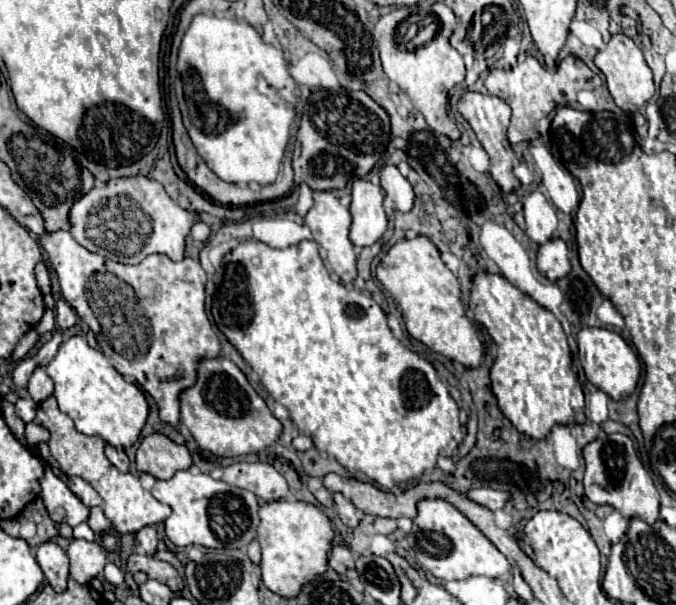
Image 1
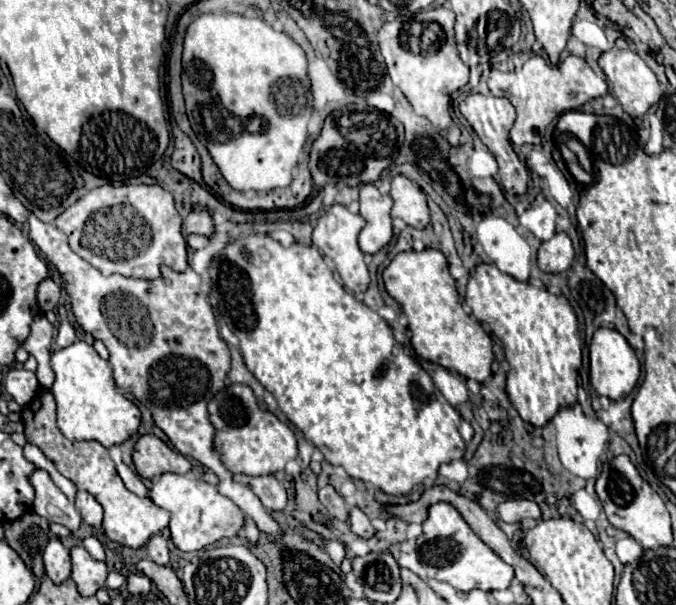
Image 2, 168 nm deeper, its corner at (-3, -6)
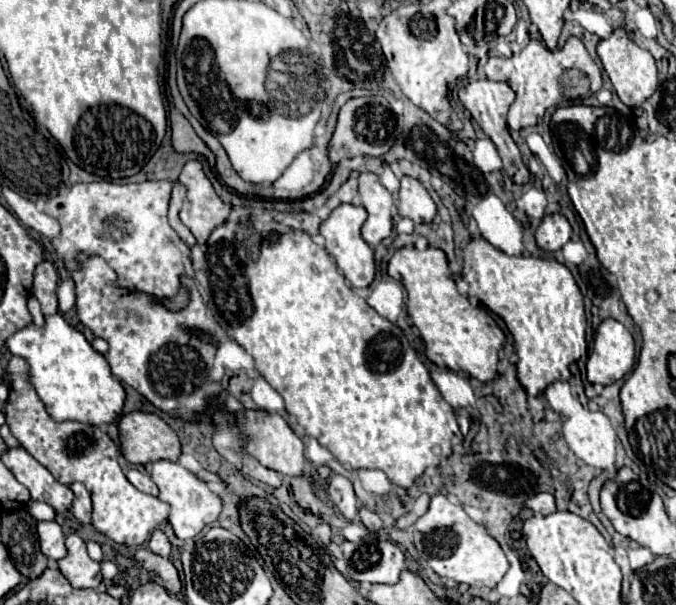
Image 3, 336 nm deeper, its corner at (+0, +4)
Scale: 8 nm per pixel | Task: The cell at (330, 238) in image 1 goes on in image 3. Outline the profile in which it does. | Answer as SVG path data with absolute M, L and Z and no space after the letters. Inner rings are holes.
M341 203L331 211L331 215L321 223L319 233L325 239L325 249L327 253L337 261L337 267L343 271L345 279L353 287L369 287L369 283L375 277L375 261L373 261L373 251L371 247L363 241L359 229L367 219L365 207L355 207L351 203Z

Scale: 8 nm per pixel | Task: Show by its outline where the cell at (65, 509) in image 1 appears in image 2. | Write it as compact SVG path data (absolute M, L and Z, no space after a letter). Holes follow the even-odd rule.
M34 469L30 475L30 483L36 491L36 499L32 503L34 513L48 519L50 523L60 523L70 531L76 531L82 523L80 513L74 503L66 499L66 495L54 485L50 475L42 469Z

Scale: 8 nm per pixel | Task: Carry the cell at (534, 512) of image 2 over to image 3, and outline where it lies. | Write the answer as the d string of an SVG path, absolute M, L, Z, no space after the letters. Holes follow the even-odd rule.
M537 493L525 501L525 507L535 515L549 515L555 511L555 499L551 493Z

